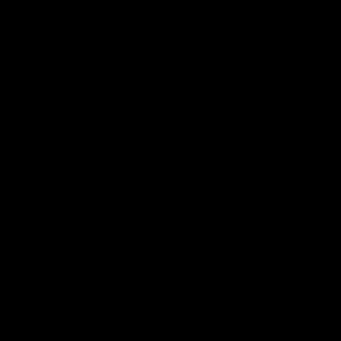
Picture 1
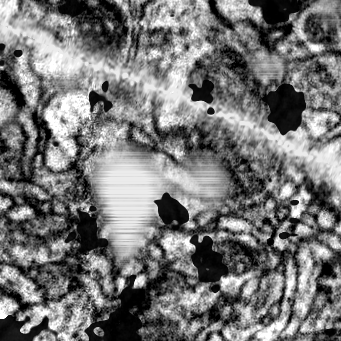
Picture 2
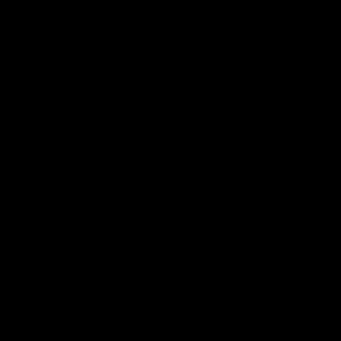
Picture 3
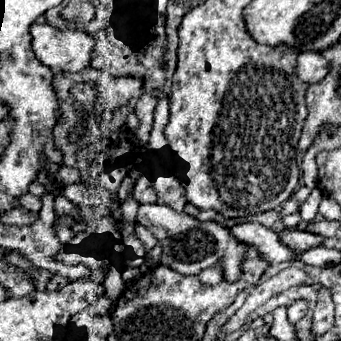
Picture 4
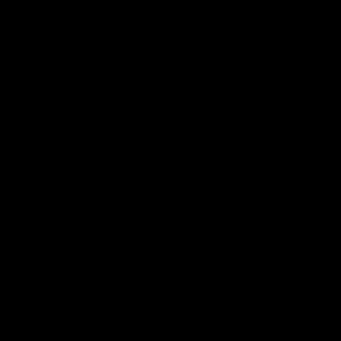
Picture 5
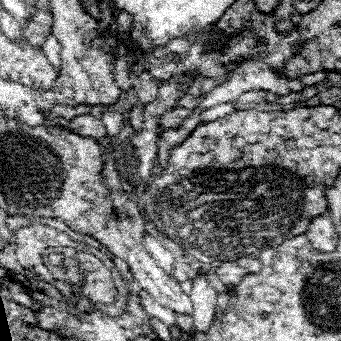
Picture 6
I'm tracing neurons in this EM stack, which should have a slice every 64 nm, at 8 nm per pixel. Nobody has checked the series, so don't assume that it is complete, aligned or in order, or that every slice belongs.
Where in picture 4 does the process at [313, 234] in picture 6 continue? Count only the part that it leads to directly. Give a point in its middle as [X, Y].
[311, 69]

